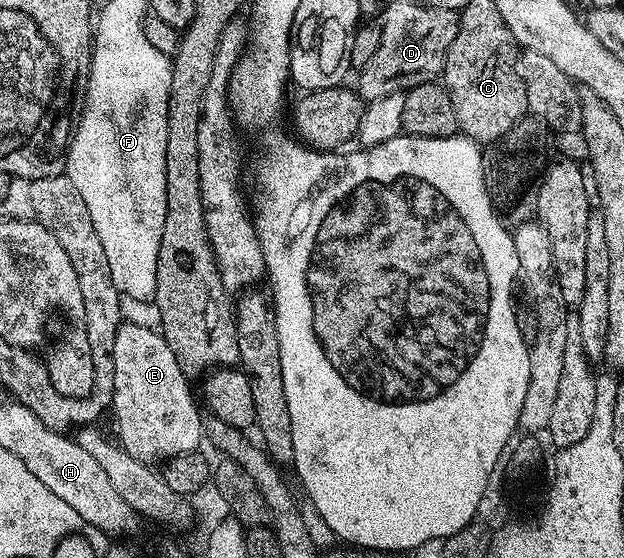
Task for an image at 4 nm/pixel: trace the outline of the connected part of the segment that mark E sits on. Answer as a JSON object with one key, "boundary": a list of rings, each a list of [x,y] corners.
{"boundary":[[[121,321],[118,336],[114,336],[114,388],[112,389],[111,413],[116,416],[116,432],[120,449],[126,451],[134,460],[149,464],[167,463],[179,454],[190,454],[197,449],[202,434],[202,418],[196,407],[196,398],[188,387],[189,375],[178,364],[170,344],[166,344],[159,329],[143,326],[140,322]]]}

